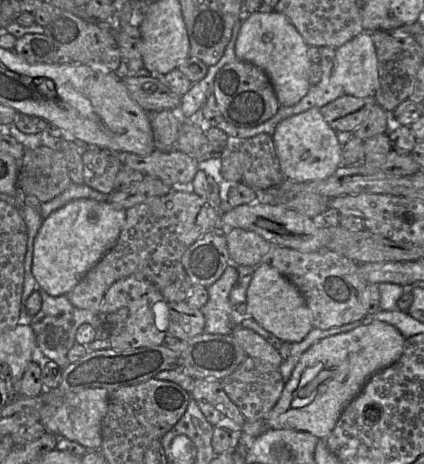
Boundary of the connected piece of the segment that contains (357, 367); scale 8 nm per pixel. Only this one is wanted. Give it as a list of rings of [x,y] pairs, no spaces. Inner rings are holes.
[[[373,321],[351,331],[326,337],[313,344],[300,357],[285,383],[281,396],[266,416],[268,429],[294,429],[309,432],[325,440],[332,432],[347,405],[361,392],[368,380],[376,373],[397,362],[403,354],[406,338],[394,326]]]

